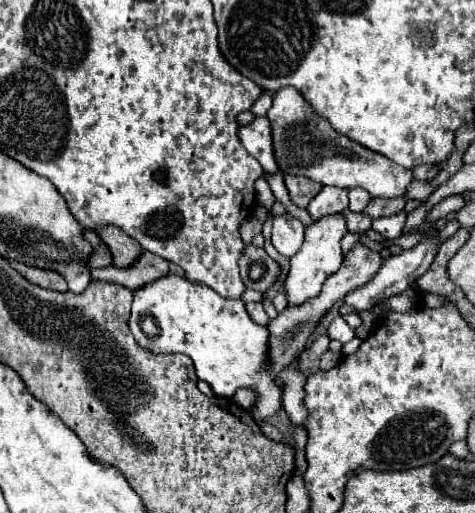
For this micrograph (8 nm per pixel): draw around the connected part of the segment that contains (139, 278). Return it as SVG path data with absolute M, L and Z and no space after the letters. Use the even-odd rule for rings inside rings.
M143 251L137 257L137 261L125 269L117 267L117 265L109 265L103 269L91 269L91 279L93 281L119 283L119 285L135 291L137 287L143 287L145 283L151 283L151 281L155 281L167 273L183 275L181 267L177 267L175 263L169 263L169 261L161 259L159 255L151 255L149 251Z

